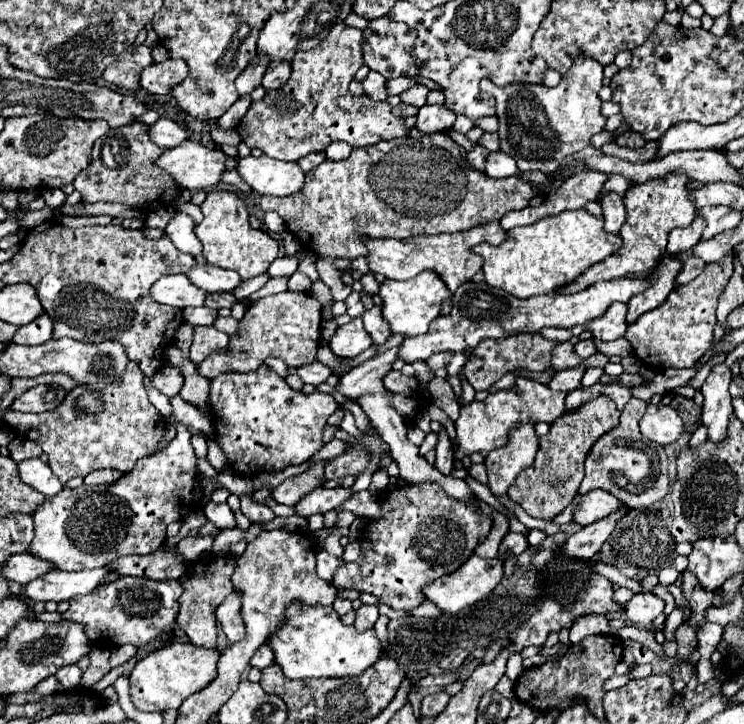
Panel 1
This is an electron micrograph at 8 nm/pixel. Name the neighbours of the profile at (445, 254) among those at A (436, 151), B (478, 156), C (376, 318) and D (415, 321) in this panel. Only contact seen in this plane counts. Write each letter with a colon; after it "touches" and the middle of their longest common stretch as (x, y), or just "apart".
A: touches (419, 234)
B: apart
C: apart
D: touches (421, 272)

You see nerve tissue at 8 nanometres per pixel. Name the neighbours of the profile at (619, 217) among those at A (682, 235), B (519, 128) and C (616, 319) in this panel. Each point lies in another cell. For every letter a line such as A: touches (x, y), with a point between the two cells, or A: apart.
A: apart
B: apart
C: apart

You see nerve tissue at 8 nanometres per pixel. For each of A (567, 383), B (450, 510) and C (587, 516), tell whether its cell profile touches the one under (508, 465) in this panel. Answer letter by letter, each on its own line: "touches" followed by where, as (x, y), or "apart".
A: apart
B: apart
C: apart

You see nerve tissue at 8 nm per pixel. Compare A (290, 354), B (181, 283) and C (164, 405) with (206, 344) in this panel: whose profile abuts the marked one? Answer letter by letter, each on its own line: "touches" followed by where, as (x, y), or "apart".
A: touches (217, 351)
B: apart
C: apart

